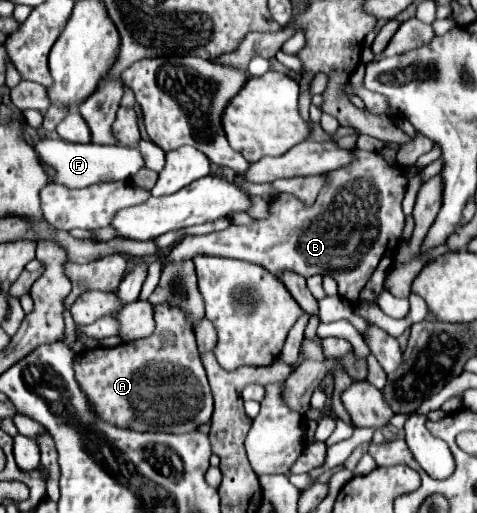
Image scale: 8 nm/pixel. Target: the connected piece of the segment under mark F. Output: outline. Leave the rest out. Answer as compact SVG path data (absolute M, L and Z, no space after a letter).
M44 138L38 140L34 144L34 150L42 162L42 166L50 166L56 172L56 180L50 182L58 182L66 188L86 188L90 184L98 184L98 182L114 182L114 180L130 180L134 178L134 174L144 168L144 160L140 156L140 152L136 148L126 148L126 146L100 146L100 144L72 144L72 142L64 142L60 138Z

